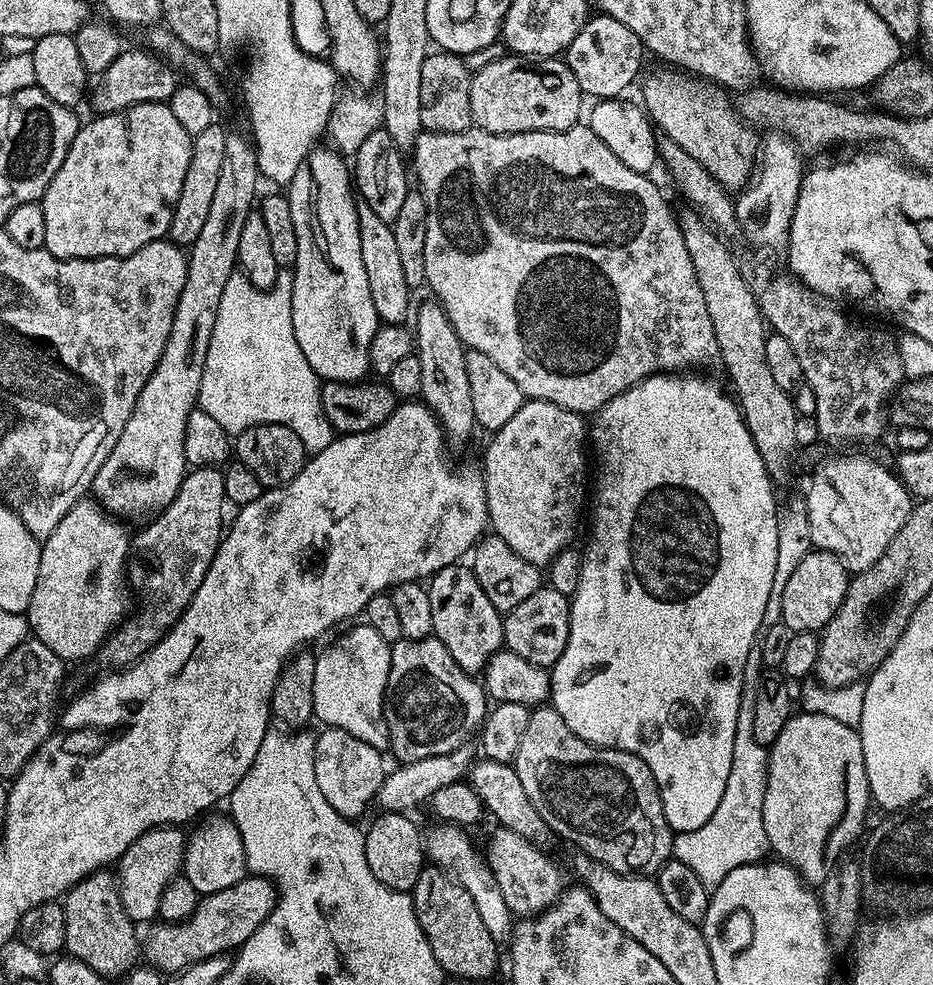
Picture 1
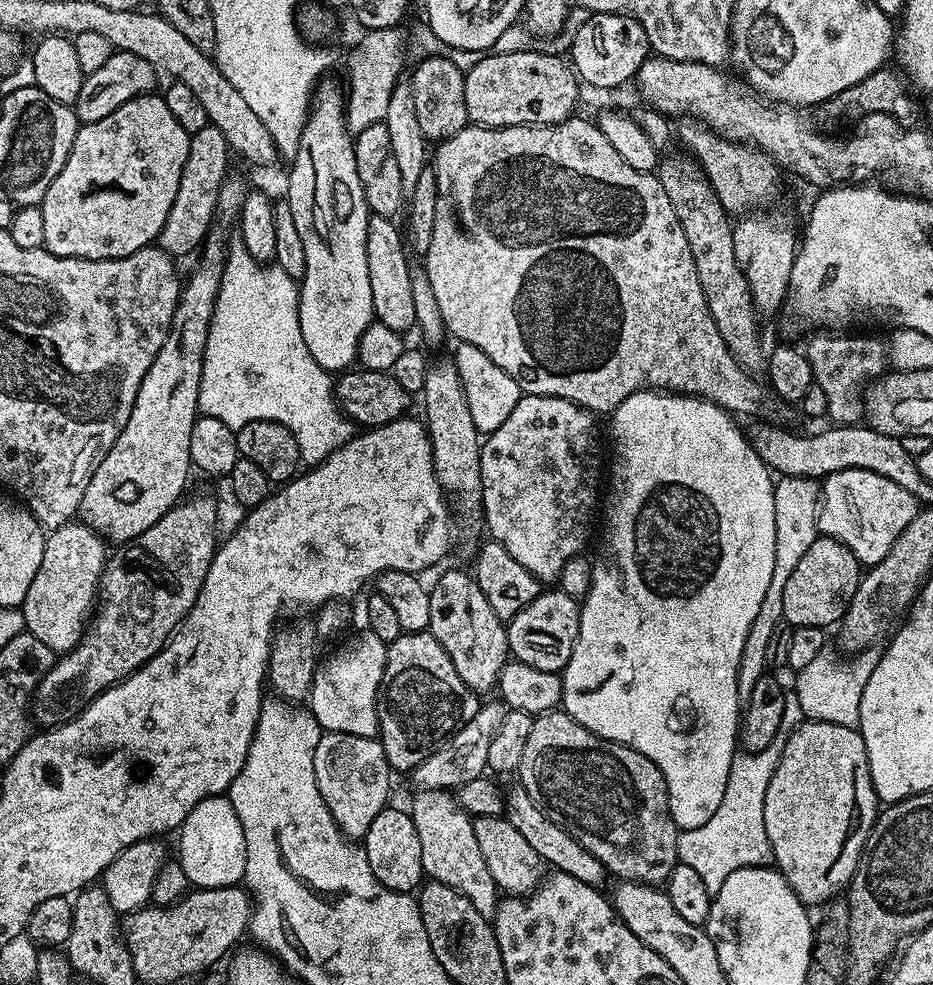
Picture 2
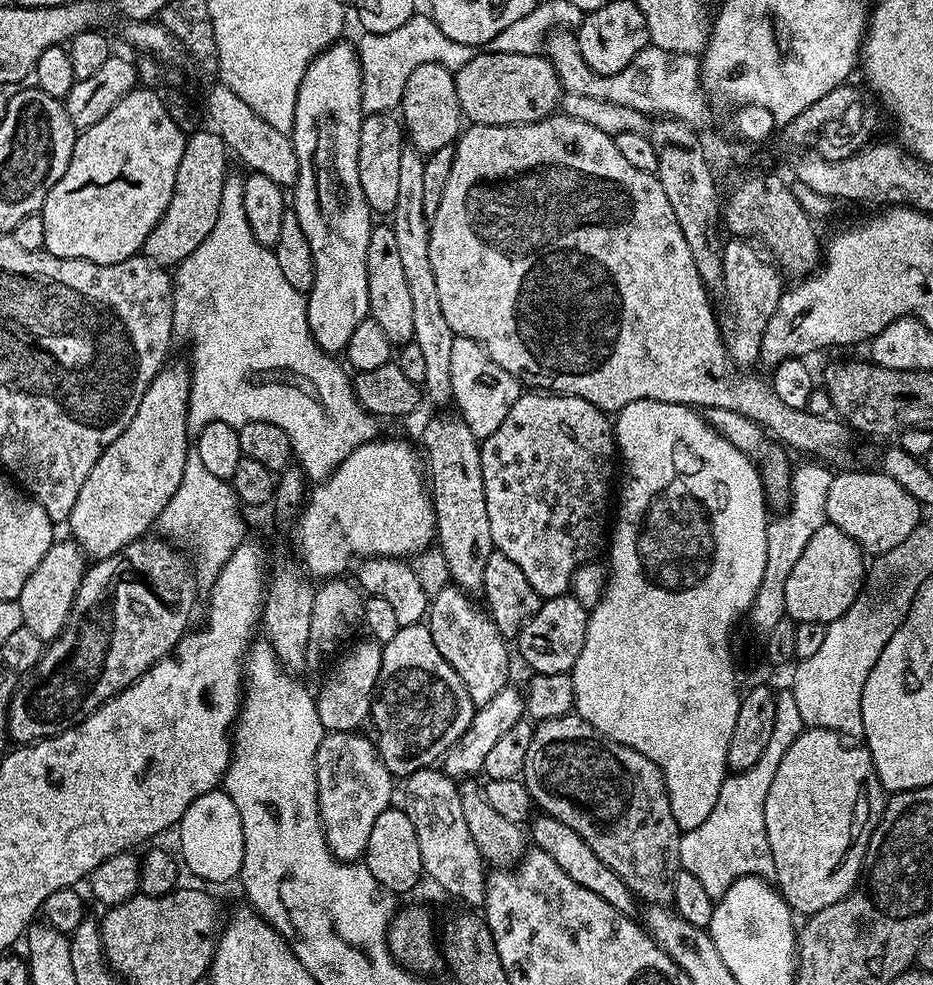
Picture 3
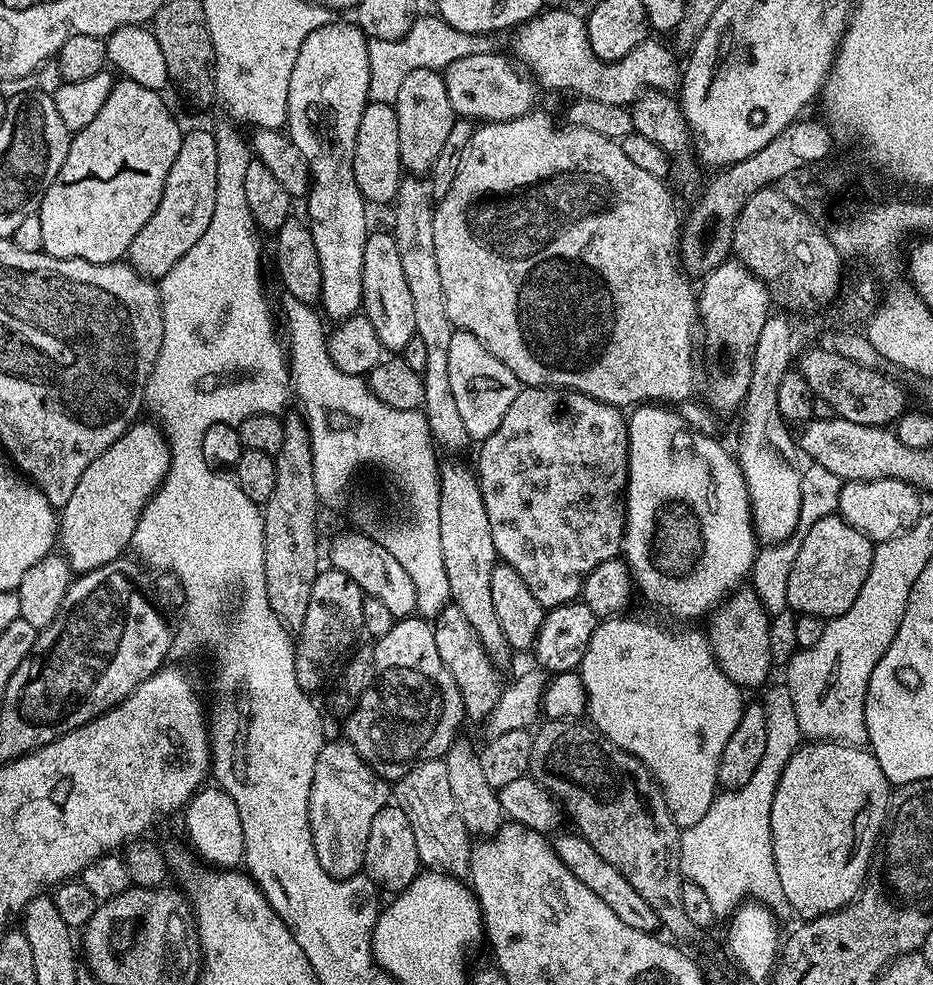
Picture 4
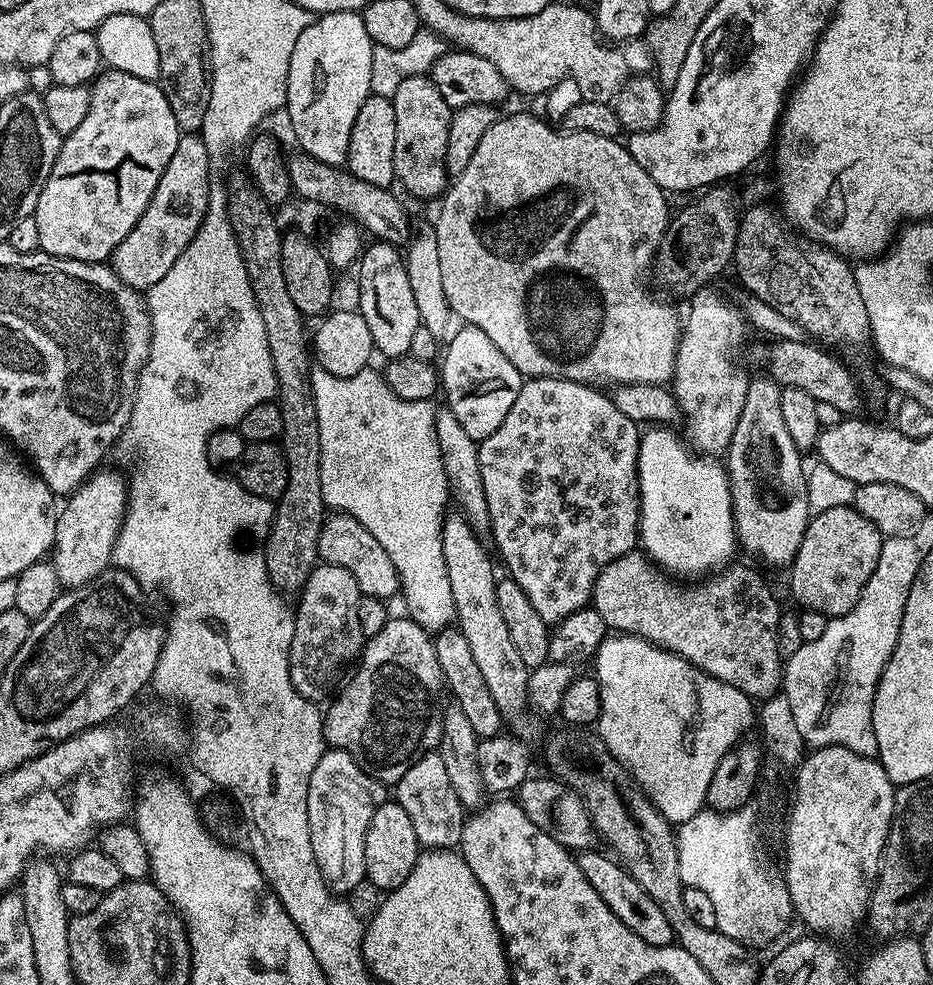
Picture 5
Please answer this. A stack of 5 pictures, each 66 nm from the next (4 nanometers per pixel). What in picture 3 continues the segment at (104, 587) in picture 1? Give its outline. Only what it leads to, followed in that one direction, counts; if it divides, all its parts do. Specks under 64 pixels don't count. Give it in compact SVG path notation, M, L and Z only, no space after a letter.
M68 538L53 542L50 550L46 550L46 558L42 558L38 566L34 566L34 574L30 574L30 578L26 578L26 586L22 586L18 603L22 610L24 627L30 629L40 640L50 642L54 639L68 621L85 571L86 557L81 552L79 544Z

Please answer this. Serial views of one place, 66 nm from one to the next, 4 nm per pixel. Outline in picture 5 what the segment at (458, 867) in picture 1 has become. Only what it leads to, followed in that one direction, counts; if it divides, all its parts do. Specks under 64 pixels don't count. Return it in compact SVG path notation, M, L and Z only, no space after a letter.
M439 751L428 752L394 785L395 803L410 814L410 823L414 826L414 834L418 834L418 842L428 850L452 850L459 845L466 819L466 809L458 802L458 794L454 794L454 786L442 763Z

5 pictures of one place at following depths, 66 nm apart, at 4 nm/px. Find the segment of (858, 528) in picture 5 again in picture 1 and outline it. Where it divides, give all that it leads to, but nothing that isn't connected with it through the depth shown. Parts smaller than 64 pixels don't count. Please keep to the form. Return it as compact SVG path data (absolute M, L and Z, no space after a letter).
M811 550L802 558L798 566L795 567L794 574L787 580L786 590L783 591L782 597L782 622L793 632L814 632L819 633L830 622L830 618L834 618L834 614L838 614L838 606L842 606L842 602L846 598L846 590L850 573L844 567L837 556L833 552L822 552L819 550Z

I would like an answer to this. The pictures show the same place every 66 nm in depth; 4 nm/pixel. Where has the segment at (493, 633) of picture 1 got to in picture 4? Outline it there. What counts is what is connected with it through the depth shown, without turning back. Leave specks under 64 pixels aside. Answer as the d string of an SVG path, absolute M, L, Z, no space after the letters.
M449 603L434 617L432 629L434 630L434 642L438 645L438 655L442 657L442 666L450 670L450 678L454 678L454 686L458 686L462 694L465 717L469 721L487 720L490 714L494 714L494 706L498 706L498 698L502 691L501 669L486 654L474 626L466 622L462 610L458 610L456 604Z

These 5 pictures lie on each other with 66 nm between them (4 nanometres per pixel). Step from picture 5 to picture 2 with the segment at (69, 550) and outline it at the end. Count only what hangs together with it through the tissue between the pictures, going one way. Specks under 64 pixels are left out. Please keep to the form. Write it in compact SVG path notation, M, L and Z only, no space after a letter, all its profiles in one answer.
M219 230L209 232L208 239L199 249L199 256L200 265L183 281L166 342L162 342L162 350L158 350L154 362L150 362L146 378L142 378L138 398L134 398L134 410L126 426L122 426L122 434L118 434L114 446L110 446L110 450L101 458L100 465L92 471L92 476L86 484L86 494L82 494L79 519L108 542L127 542L150 530L150 526L154 526L158 518L162 518L175 504L180 503L185 495L184 487L188 484L188 472L193 471L190 458L190 430L194 430L194 422L198 415L206 338L216 309L216 295L222 282L224 262L228 259L228 248Z

